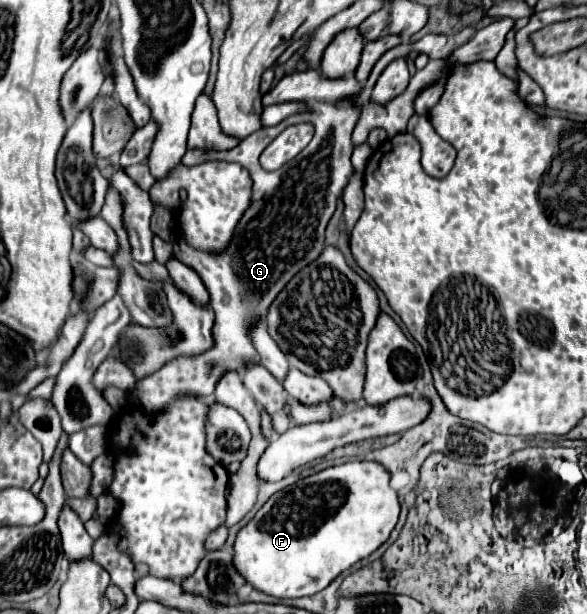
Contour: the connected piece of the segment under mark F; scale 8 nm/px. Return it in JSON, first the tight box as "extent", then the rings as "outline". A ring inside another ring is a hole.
{"extent":[234,462,400,598],"outline":[[[344,462],[324,468],[272,494],[234,540],[234,568],[244,580],[276,598],[304,598],[324,590],[338,574],[382,546],[398,522],[400,502],[390,488],[390,474],[378,462]]]}

